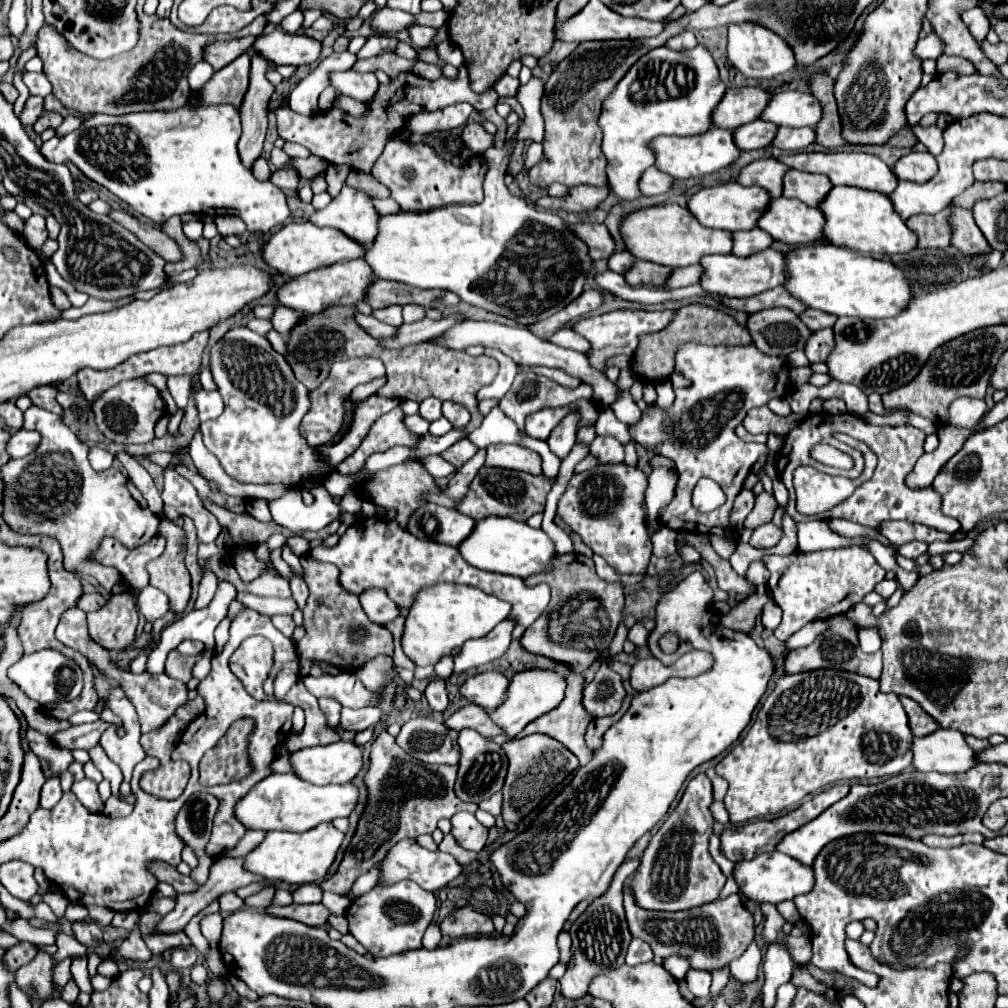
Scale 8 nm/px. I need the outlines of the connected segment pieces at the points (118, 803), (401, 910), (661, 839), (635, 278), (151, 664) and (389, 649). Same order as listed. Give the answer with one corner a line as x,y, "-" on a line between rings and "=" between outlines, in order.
110,796
110,798
106,800
104,814
112,816
112,818
118,818
118,816
128,816
130,812
132,812
132,806
126,804
126,802
122,802
122,800
118,800
116,796
=
402,880
394,886
382,888
374,886
368,894
354,898
346,910
348,932
372,954
372,956
392,956
406,950
416,950
422,946
422,936
436,912
436,896
422,890
410,880
=
706,774
694,776
674,812
652,836
648,848
642,854
642,864
628,886
636,904
644,910
688,910
702,906
718,898
726,884
726,876
708,852
708,836
712,834
714,818
708,810
712,804
712,784
=
636,262
628,272
624,272
624,280
630,286
636,284
648,284
648,286
662,286
664,284
664,276
668,276
672,268
664,268
660,264
652,264
652,262
=
218,582
218,590
214,600
204,610
192,610
180,620
172,622
160,638
160,644
148,656
148,672
164,672
166,654
174,650
182,640
200,640
208,650
214,648
214,630
220,620
226,616
230,602
236,598
236,586
230,582
=
310,556
300,558
306,572
306,584
310,588
310,598
304,608
304,628
306,634
298,642
298,656
312,662
326,662
340,672
356,672
366,662
376,656
394,656
394,636
378,624
372,624
364,614
358,596
342,588
338,580
338,568
334,564
320,564

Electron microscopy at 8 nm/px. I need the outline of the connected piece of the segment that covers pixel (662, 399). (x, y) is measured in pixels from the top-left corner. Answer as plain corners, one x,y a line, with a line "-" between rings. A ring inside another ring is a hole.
664,380
664,382
654,382
654,388
658,392
658,400
656,404
660,408
668,408
674,400
674,390
672,390
672,382
670,380

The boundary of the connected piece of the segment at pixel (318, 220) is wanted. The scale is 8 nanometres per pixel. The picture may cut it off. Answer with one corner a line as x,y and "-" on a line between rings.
344,186
326,208
308,218
308,222
316,226
328,226
344,232
362,246
370,246
376,238
376,220
378,212
372,206
372,198
350,186

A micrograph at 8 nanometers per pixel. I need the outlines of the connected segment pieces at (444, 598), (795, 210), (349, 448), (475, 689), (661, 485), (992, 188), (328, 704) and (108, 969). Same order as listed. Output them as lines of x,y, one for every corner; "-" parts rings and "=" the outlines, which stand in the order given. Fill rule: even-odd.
434,584
422,588
406,616
402,632
402,650
418,666
436,664
440,656
452,652
452,648
462,646
470,638
486,636
498,622
502,622
510,612
510,606
492,594
482,592
474,586
464,584
=
774,198
760,220
758,228
768,232
774,240
786,244
810,244
822,238
824,216
818,208
810,208
800,200
=
370,396
368,400
356,404
352,411
352,419
349,427
342,435
342,440
336,444
328,444
324,446
324,452
328,452
328,460
332,460
332,466
336,466
342,458
350,456
360,440
366,436
368,428
372,426
372,422
380,416
390,412
392,408
396,408
400,404
400,400
392,400
392,398
380,398
380,396
=
490,670
470,676
460,686
460,694
472,704
482,706
484,710
492,710
502,704
506,688
508,688
508,678
496,670
=
664,466
664,468
654,468
650,478
648,478
648,488
646,488
646,506
648,506
648,514
650,520
654,524
654,528
658,530
662,524
658,524
658,512
660,508
664,508
666,504
670,504
670,500
674,498
674,490
678,484
678,476
672,474
672,468
=
974,182
966,192
962,192
962,194
958,196
958,200
954,200
954,204
972,208
972,204
974,204
976,200
992,198
992,196
1000,194
1004,188
1006,188
1006,186
1000,184
1000,182
=
320,698
320,710
326,714
328,718
328,724
332,726
338,726
338,720
340,720
340,710
342,710
342,704
334,698
=
104,958
104,960
100,962
100,966
98,966
98,974
106,976
106,978
116,978
116,976
120,974
118,962
114,962
114,960
108,960
108,958

